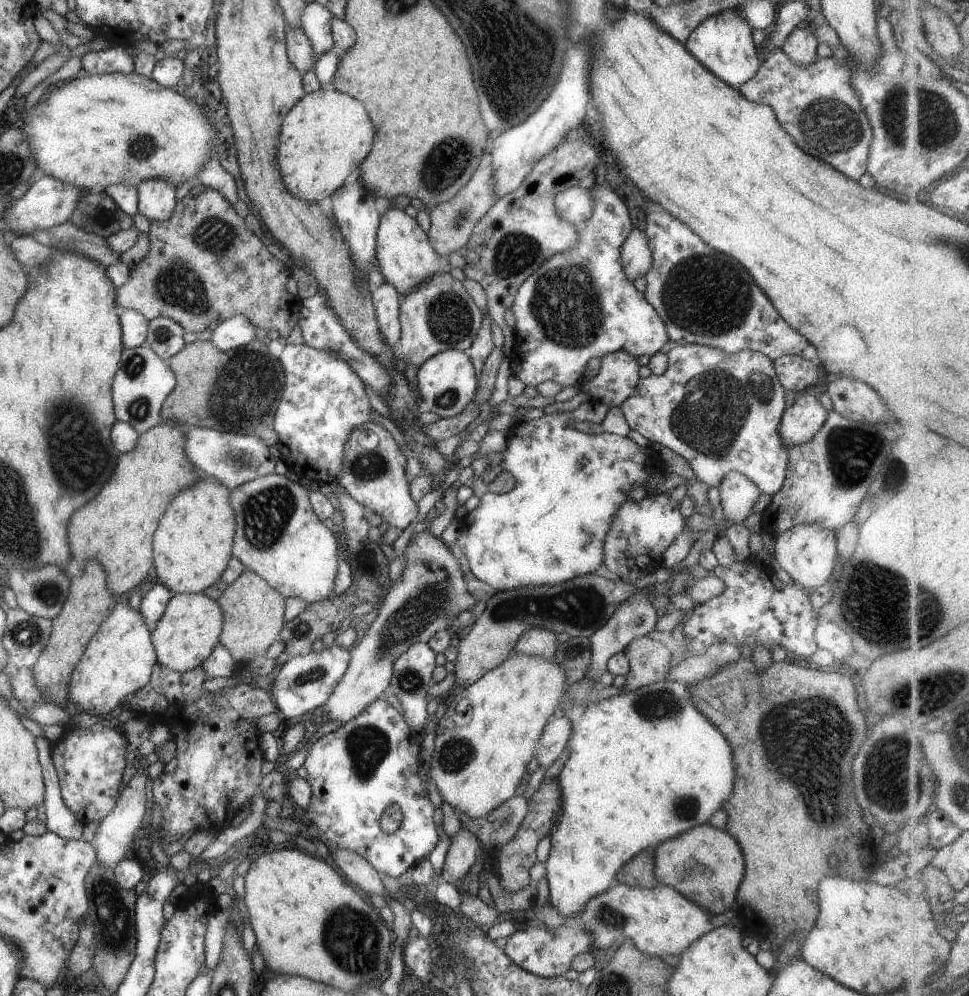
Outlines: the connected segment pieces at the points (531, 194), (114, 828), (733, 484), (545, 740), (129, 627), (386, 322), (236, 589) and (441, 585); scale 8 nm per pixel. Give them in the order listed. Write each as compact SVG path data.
M565 138L549 154L537 161L537 164L515 190L495 200L494 205L476 222L469 240L461 248L446 256L451 268L459 268L466 278L475 280L483 288L487 298L489 317L493 323L499 325L503 334L500 349L504 358L508 358L510 355L514 333L513 329L506 325L503 312L512 305L518 286L553 253L568 249L576 243L576 232L579 227L570 225L557 216L553 208L554 196L568 187L577 185L581 178L593 172L597 162L599 162L597 152L589 144L585 144L581 140L569 142L568 138Z
M143 772L133 773L131 779L121 790L113 810L100 820L91 843L95 852L95 863L114 868L118 860L129 855L127 850L129 850L133 836L141 834L148 820L148 806L150 805L148 782L149 778Z
M739 471L724 474L716 487L725 520L729 524L742 522L751 514L753 503L761 494L755 484Z
M554 715L551 720L543 727L534 752L537 758L537 766L545 768L551 766L561 751L566 748L566 742L569 740L572 729L572 723L563 715Z
M116 600L75 663L68 682L66 700L84 713L105 715L149 682L151 668L155 663L155 649L143 617L139 611L131 610L127 603Z
M387 281L372 289L371 293L375 320L382 334L382 339L387 346L394 347L400 337L398 316L402 297L395 290L395 287Z
M245 569L240 577L225 587L216 600L222 610L223 624L218 643L231 655L231 658L243 666L255 657L265 656L265 650L277 640L283 624L283 601L275 589L272 589L257 573Z
M429 528L419 532L408 543L401 554L404 568L397 580L393 581L383 601L376 606L376 616L367 627L361 629L357 642L350 648L350 659L347 670L335 685L329 698L323 703L324 720L336 720L344 723L353 718L360 710L377 699L381 692L387 691L391 678L393 660L408 646L415 642L426 643L433 634L440 630L453 630L455 625L447 625L449 618L456 618L463 610L471 610L476 600L465 589L463 574L459 569L458 554L449 549L438 536L429 533Z

